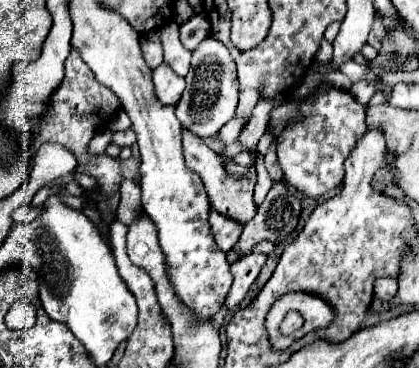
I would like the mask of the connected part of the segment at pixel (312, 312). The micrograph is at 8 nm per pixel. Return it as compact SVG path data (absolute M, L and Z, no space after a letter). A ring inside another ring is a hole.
M286 293L282 299L274 303L274 307L268 313L268 335L276 349L286 349L294 339L304 337L306 333L312 333L316 329L322 329L330 323L332 311L326 307L326 303L310 293ZM288 311L298 311L304 317L304 325L294 331L292 335L280 333L280 323L284 321Z

